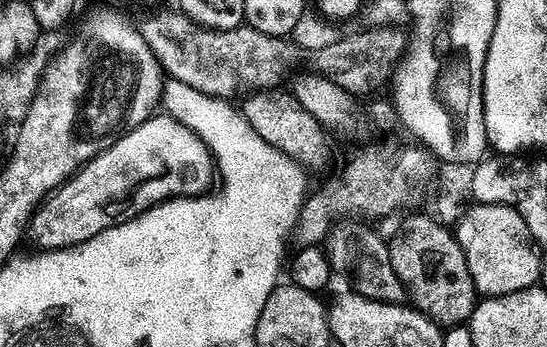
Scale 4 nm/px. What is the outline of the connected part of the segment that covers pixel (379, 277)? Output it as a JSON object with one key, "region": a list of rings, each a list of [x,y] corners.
{"region":[[[339,220],[331,226],[325,239],[327,259],[336,275],[344,274],[348,278],[350,289],[356,294],[372,298],[378,302],[402,303],[405,291],[393,264],[387,258],[388,243],[375,230],[367,226],[358,226],[355,220]]]}

